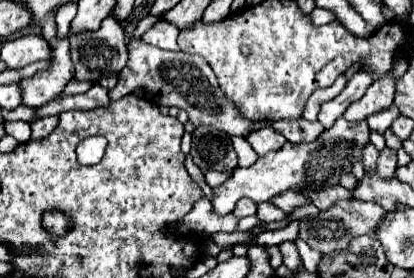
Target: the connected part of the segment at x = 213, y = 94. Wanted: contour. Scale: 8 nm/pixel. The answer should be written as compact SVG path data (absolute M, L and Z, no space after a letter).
M133 39L127 47L129 47L129 61L127 61L127 67L123 67L123 71L119 73L117 85L109 91L111 101L117 101L129 93L143 89L145 97L151 103L187 111L189 121L195 127L211 125L225 131L227 135L239 135L239 137L247 137L251 131L257 131L259 127L263 127L263 123L253 123L249 119L243 119L233 107L233 103L229 103L221 95L217 79L203 57L187 55L183 51L163 51L159 47L143 43L141 39Z

